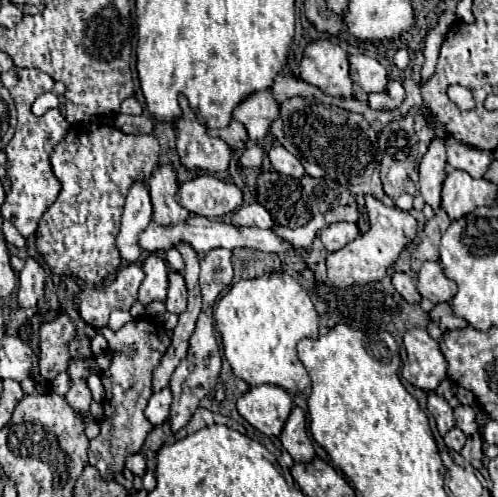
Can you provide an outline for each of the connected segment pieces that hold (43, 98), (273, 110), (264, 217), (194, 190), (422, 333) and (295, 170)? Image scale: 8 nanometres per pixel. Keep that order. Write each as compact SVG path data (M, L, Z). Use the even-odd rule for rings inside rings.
M45 92L45 94L41 94L41 96L35 100L33 112L35 112L37 116L43 116L47 110L57 108L57 106L59 106L59 98L57 98L53 92Z
M271 90L251 94L233 112L233 118L247 128L253 142L263 140L269 134L275 116L279 116L279 104L271 96Z
M249 204L241 206L237 212L233 212L233 224L235 226L257 226L257 228L273 228L273 216L261 206L261 204Z
M199 176L179 186L179 204L207 218L221 218L243 204L243 192L233 182Z
M415 328L403 336L407 348L407 360L404 362L402 377L421 390L435 390L443 378L447 378L447 360L439 350L427 330Z
M273 146L267 152L267 156L269 156L269 160L277 172L291 176L291 178L303 178L305 176L303 164L291 152L287 152L283 146Z

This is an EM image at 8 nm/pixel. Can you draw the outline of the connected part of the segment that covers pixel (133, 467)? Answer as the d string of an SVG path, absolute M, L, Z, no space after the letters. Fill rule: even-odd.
M135 454L131 458L127 458L127 468L135 474L135 476L145 476L145 458L141 454Z

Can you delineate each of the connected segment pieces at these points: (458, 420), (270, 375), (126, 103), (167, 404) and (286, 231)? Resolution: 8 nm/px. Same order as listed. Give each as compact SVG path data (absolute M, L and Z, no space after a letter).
M459 404L459 406L453 408L453 412L455 412L455 424L465 432L465 436L473 436L473 434L479 432L479 426L477 426L477 420L475 420L477 412L471 406Z
M273 272L233 284L215 308L215 324L221 332L223 352L233 374L249 386L273 384L295 394L301 394L311 386L307 370L297 358L295 346L303 338L317 338L319 318L309 294L293 276Z
M131 96L131 98L127 98L127 100L123 100L123 104L121 104L121 108L119 108L119 112L121 114L131 114L131 116L139 116L141 114L141 106L139 106L139 102Z
M163 388L159 392L155 392L147 404L147 410L145 410L145 416L149 418L151 424L159 426L163 422L169 420L169 408L171 408L171 402L173 402L173 394L171 394L171 388Z
M319 214L319 216L315 216L307 226L303 226L303 228L291 230L291 228L277 226L277 228L273 228L273 232L275 232L281 240L287 240L287 242L289 242L291 246L295 246L295 248L307 248L307 246L311 246L311 242L313 242L313 238L317 236L317 232L323 230L323 226L325 226L323 214Z

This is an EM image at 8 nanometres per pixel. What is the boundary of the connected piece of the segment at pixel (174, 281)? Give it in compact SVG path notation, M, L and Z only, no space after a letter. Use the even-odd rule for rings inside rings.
M169 272L169 290L167 290L167 302L165 302L169 312L181 314L187 310L187 290L185 290L185 280L179 272Z

